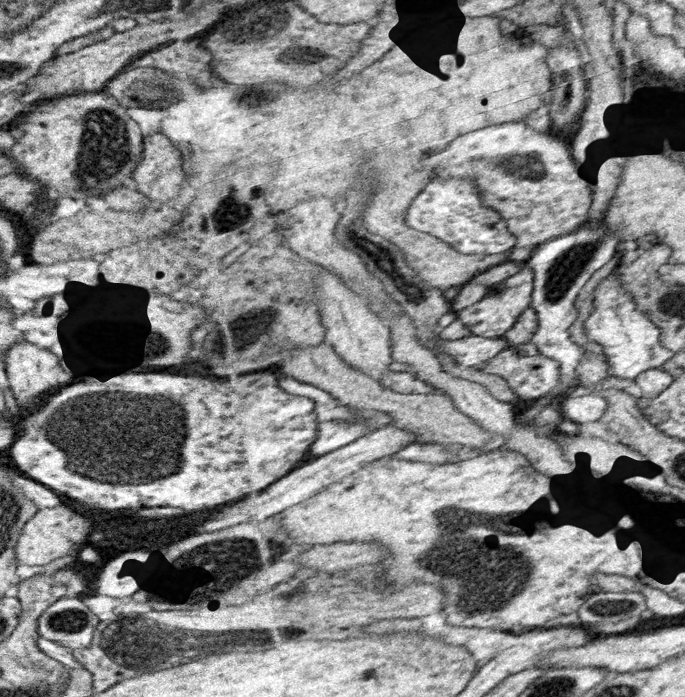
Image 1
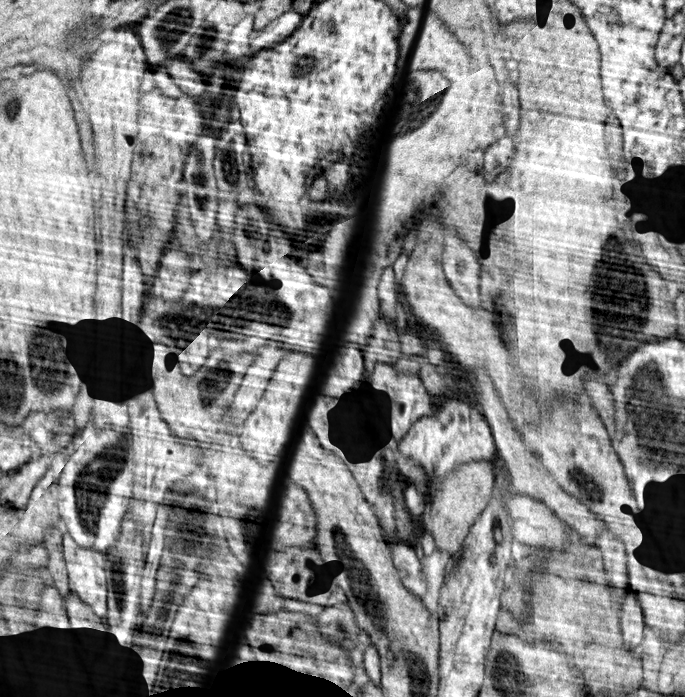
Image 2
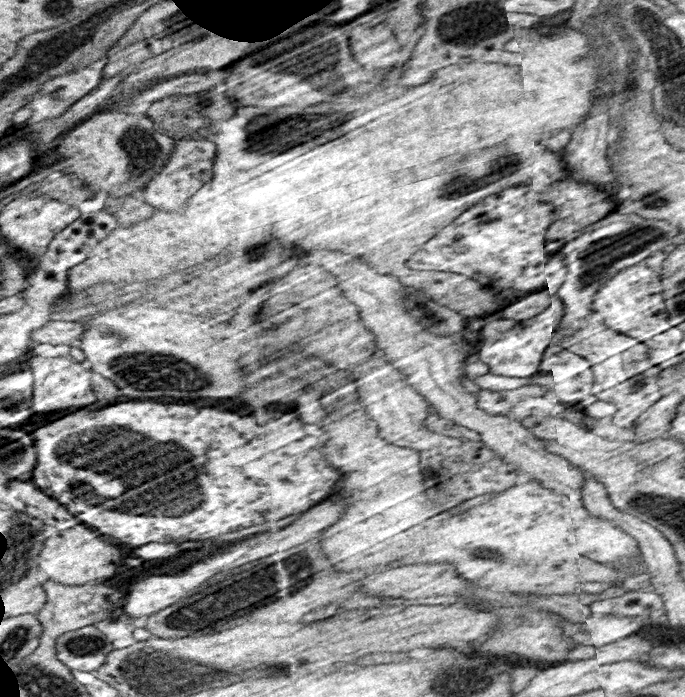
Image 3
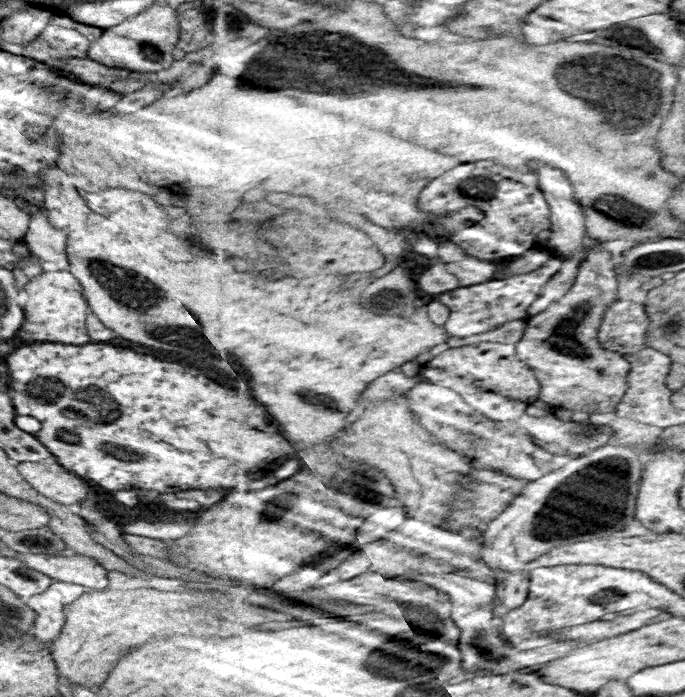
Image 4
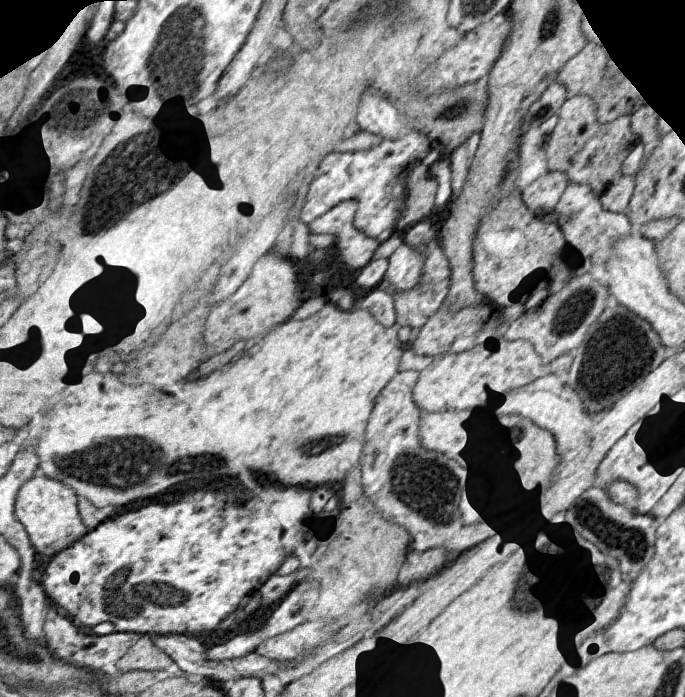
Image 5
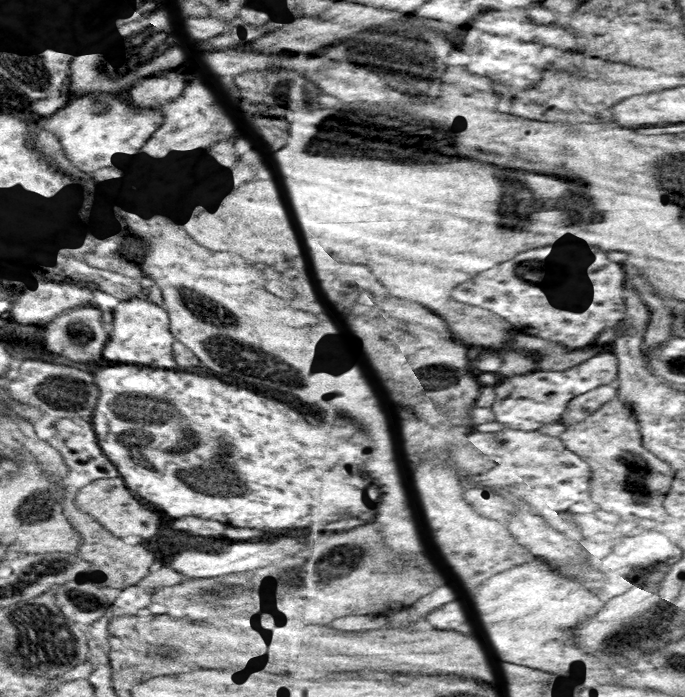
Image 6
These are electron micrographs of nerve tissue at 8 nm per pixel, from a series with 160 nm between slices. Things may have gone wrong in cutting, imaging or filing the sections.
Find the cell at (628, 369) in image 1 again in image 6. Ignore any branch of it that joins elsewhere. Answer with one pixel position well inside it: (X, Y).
(668, 417)

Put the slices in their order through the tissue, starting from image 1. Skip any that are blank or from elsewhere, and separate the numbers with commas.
1, 3, 6, 4, 5, 2

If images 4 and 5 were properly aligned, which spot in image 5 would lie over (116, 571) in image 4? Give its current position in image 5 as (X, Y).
(255, 695)

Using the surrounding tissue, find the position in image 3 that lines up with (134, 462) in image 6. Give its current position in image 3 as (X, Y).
(87, 501)

